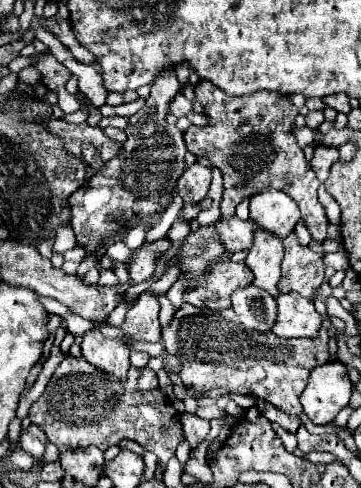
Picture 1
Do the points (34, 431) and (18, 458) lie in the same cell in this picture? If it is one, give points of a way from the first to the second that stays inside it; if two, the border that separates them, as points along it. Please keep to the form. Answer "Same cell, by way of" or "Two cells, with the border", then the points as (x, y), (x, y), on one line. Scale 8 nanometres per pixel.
Two cells, with the border (18, 447), (19, 449), (22, 449), (24, 452), (27, 452), (31, 457), (33, 457), (33, 459), (35, 459), (35, 461)

